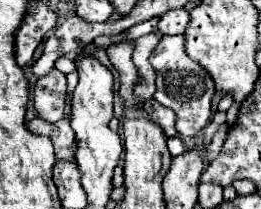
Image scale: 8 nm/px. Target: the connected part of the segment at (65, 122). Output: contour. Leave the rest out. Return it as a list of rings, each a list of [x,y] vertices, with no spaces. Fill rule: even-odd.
[[[36,116],[34,120],[28,122],[28,130],[34,134],[46,134],[52,138],[54,150],[56,150],[56,158],[64,158],[64,160],[74,160],[74,152],[76,152],[76,134],[70,126],[72,116],[64,116],[58,122],[46,122],[42,120],[42,116]]]

